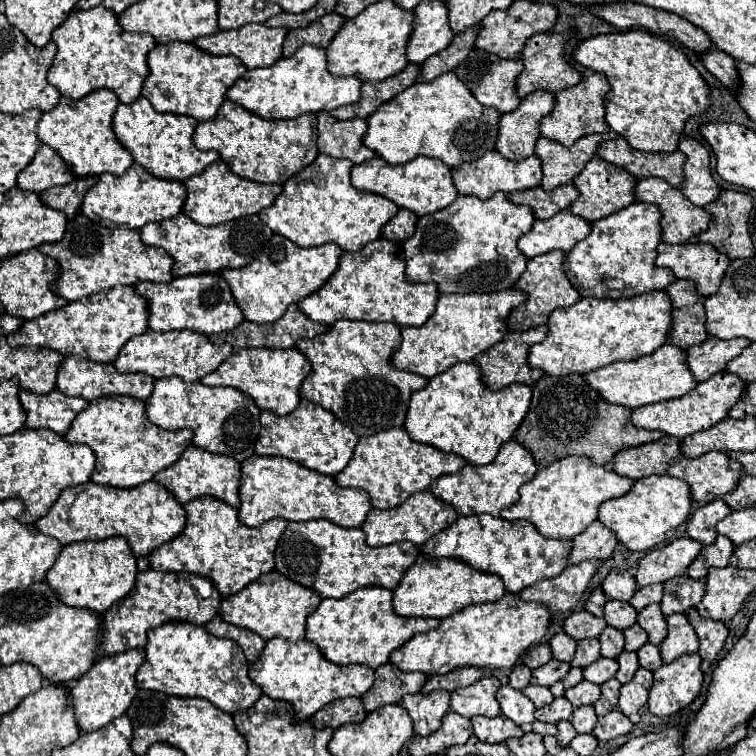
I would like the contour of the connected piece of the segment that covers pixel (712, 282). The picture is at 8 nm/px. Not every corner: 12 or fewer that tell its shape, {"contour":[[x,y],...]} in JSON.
{"contour":[[661,243],[655,265],[691,279],[701,297],[719,289],[729,257],[707,243]]}

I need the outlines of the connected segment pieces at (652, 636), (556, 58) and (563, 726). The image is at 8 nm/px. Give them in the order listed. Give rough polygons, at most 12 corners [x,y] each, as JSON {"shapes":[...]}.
{"shapes":[[[659,603],[647,605],[637,623],[647,631],[649,643],[667,637],[665,615]],[[537,33],[519,59],[517,97],[581,81],[565,61],[571,33]],[[569,721],[557,723],[559,745],[569,745],[577,735]]]}

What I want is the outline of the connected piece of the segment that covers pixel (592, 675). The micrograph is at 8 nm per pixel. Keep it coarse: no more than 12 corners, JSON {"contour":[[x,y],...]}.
{"contour":[[599,657],[583,669],[583,677],[601,685],[615,677],[615,659]]}

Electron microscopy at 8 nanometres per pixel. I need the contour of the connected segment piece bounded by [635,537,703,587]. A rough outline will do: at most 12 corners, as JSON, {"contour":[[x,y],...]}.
{"contour":[[689,537],[649,551],[637,567],[637,585],[665,583],[701,551]]}

